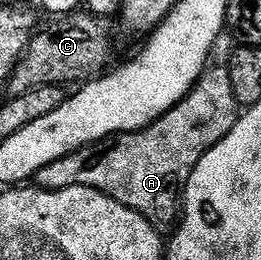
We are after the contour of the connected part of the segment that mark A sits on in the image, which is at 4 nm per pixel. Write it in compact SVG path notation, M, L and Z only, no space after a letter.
M208 65L199 75L191 91L177 104L173 104L160 118L155 118L139 130L125 130L122 134L112 134L106 138L100 138L97 142L91 142L79 150L69 152L49 164L45 164L35 174L34 181L46 190L57 188L69 188L70 186L88 186L97 188L113 200L141 212L156 227L170 227L180 217L181 199L183 197L183 185L189 180L197 160L217 140L221 140L233 128L236 118L241 113L241 107L233 96L233 84L229 84L229 72L226 65Z

